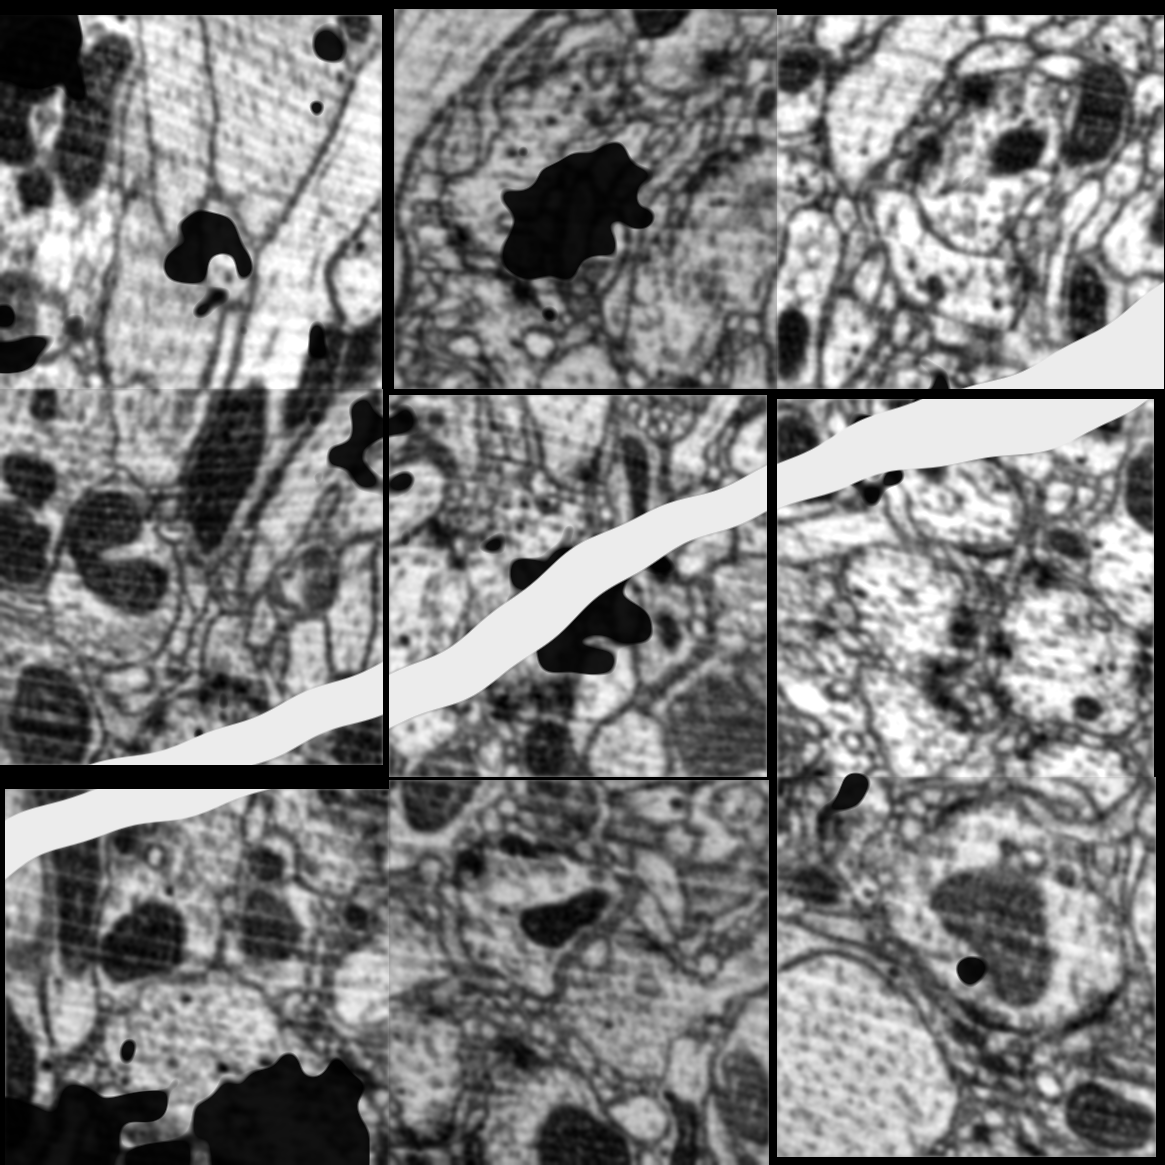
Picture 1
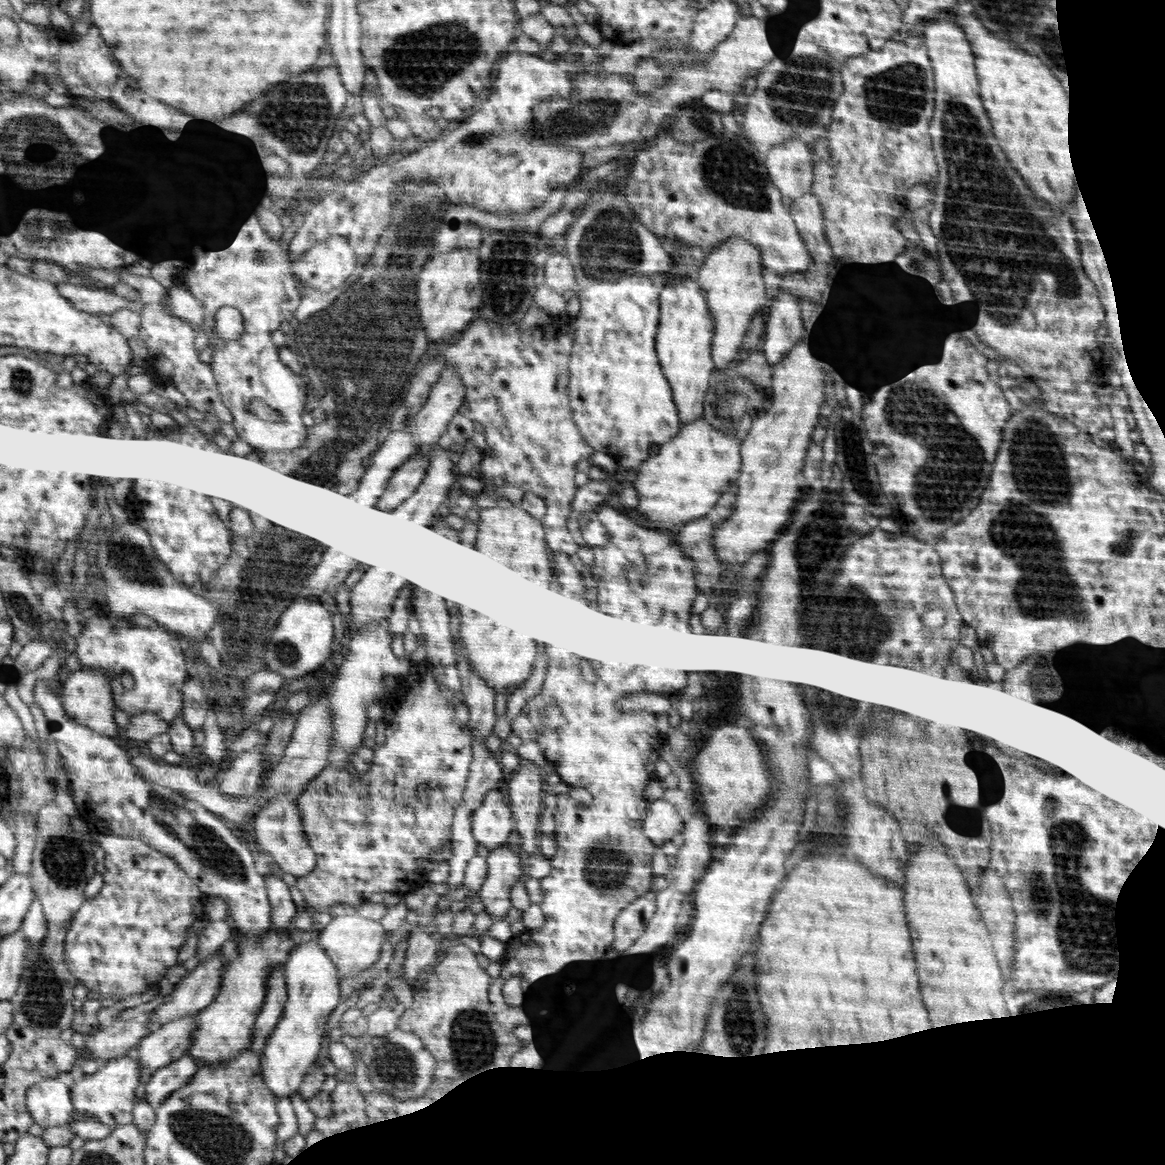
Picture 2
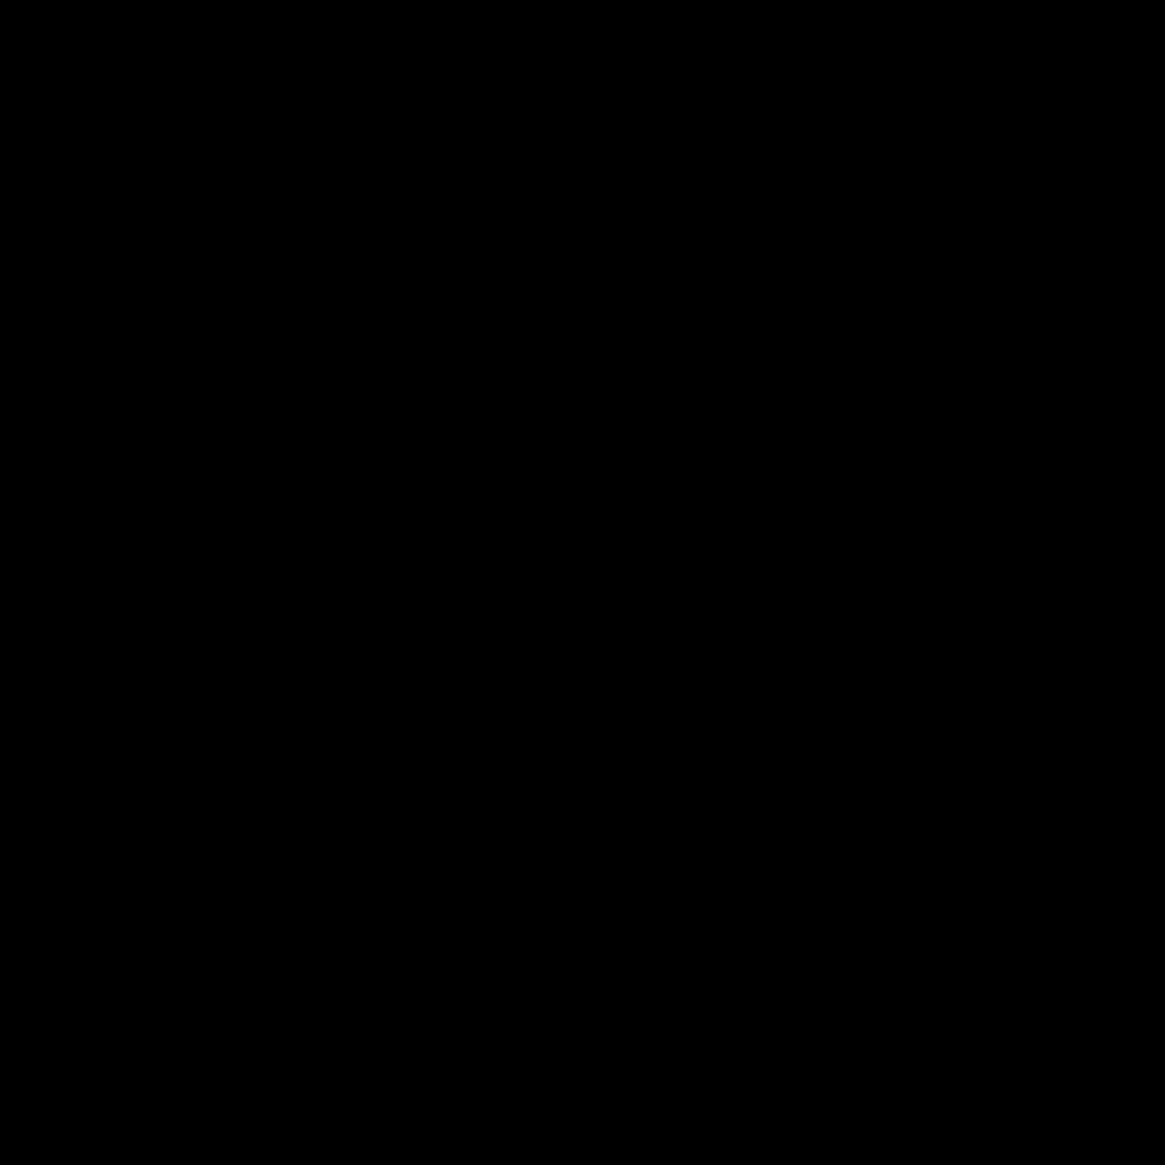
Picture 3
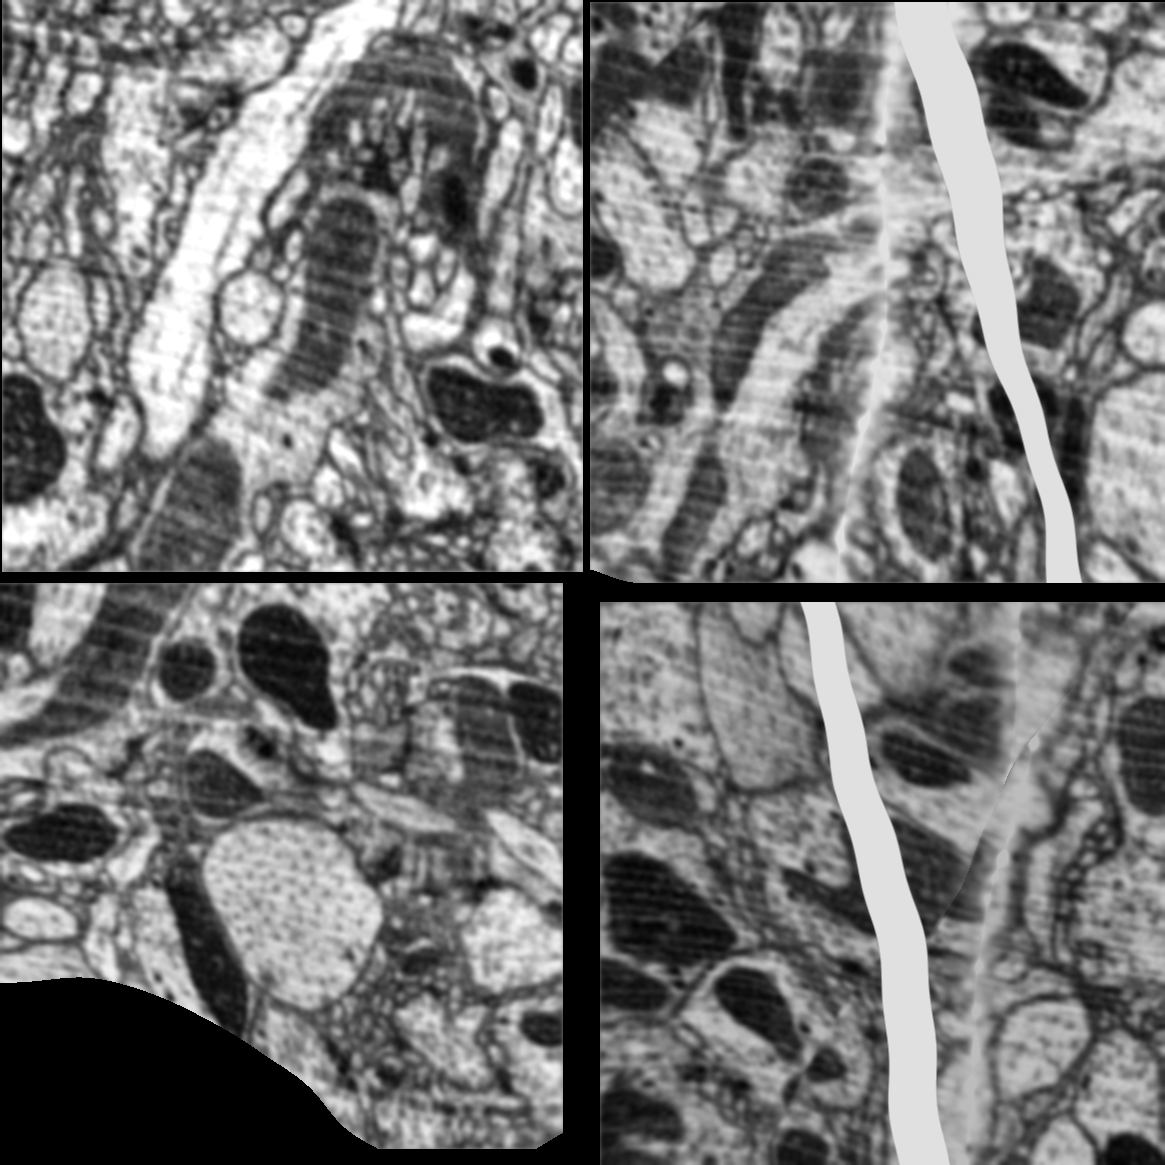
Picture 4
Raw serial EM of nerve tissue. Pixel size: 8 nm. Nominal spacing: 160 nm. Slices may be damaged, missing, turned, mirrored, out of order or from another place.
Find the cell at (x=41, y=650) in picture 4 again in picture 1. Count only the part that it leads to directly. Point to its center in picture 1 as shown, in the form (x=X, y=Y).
(x=629, y=758)

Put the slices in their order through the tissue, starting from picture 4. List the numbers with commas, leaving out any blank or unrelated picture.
4, 2, 1

